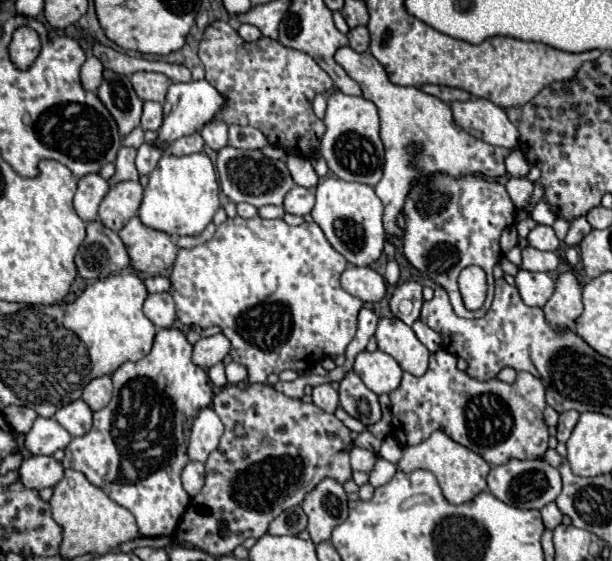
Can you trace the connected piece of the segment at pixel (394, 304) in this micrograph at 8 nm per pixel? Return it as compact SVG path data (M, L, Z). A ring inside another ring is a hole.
M406 281L406 283L400 283L400 285L394 289L392 299L390 299L390 309L392 309L392 313L394 313L398 319L402 319L406 325L412 325L412 323L420 317L420 307L422 307L422 303L424 303L424 299L422 299L422 285L416 283L416 281ZM404 299L412 301L412 311L410 311L408 315L400 313L400 309L398 309L400 301L404 301Z

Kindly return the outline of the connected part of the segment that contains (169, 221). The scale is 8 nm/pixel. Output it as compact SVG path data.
M206 153L192 155L164 155L156 169L150 173L148 187L140 205L140 219L152 229L160 229L172 237L198 235L212 221L218 211L218 177Z

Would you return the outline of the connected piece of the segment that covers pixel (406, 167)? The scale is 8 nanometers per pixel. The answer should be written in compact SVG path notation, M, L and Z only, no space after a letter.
M340 47L334 59L354 81L360 83L364 93L362 97L370 99L380 111L380 137L386 147L386 163L384 177L374 187L374 191L384 203L386 235L402 237L404 231L398 227L398 215L414 181L424 183L434 171L444 171L452 177L472 173L484 175L488 179L496 179L506 173L504 157L508 149L492 147L468 135L462 127L454 123L450 107L438 97L428 95L418 87L402 87L392 83L384 65L370 51L356 53L350 47Z

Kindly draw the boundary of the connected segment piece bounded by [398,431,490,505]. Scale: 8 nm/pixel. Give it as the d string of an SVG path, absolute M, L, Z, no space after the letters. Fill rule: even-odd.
M434 431L424 443L414 445L414 447L406 447L402 459L398 461L398 469L400 471L414 471L414 469L428 469L436 475L444 497L454 503L466 503L472 501L478 493L482 493L486 489L486 475L490 471L490 465L476 455L474 451L466 449L464 445L452 441L444 431Z

